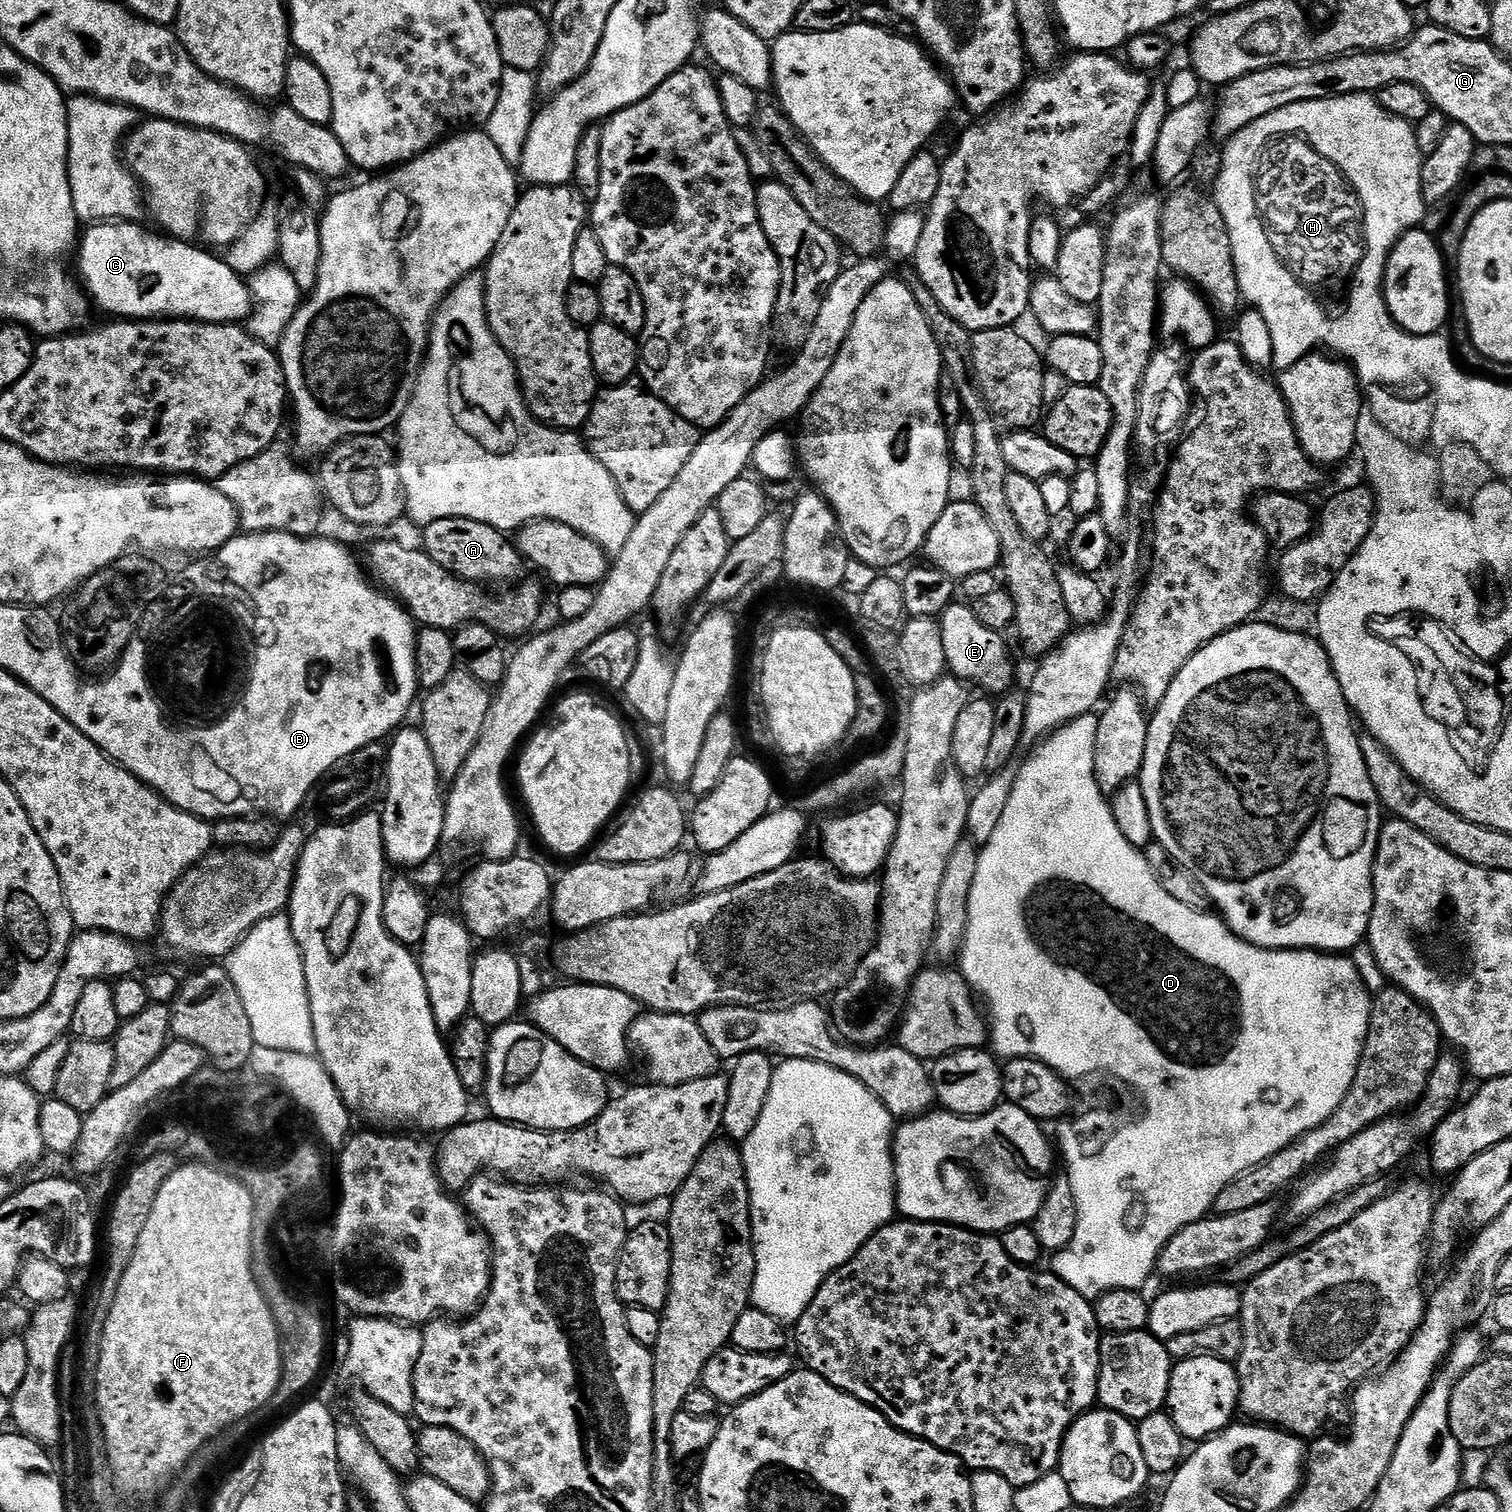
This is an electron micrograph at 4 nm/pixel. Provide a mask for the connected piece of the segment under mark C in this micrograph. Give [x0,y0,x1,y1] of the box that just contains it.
[75,222,254,324]

